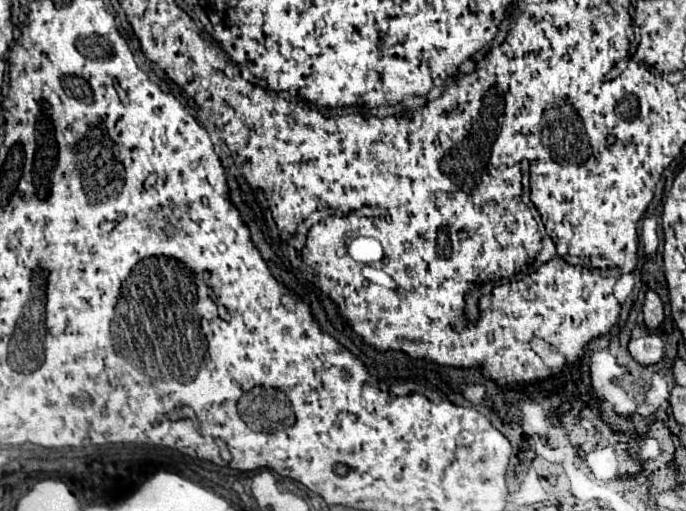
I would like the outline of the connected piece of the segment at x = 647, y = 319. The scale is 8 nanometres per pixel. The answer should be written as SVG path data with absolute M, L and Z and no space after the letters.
M648 290L645 295L642 313L644 325L652 331L662 324L664 321L664 307L658 293Z

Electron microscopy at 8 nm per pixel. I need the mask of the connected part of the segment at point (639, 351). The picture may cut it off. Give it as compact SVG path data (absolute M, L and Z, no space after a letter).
M644 335L632 339L628 349L640 365L652 365L658 363L664 355L664 341L660 335Z

